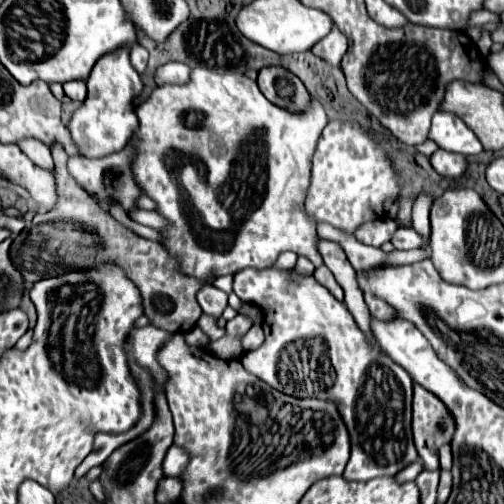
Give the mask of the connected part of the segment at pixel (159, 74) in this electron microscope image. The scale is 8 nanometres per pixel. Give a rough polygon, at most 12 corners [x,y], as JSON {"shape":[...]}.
{"shape":[[166,63],[156,71],[158,85],[190,81],[192,67]]}

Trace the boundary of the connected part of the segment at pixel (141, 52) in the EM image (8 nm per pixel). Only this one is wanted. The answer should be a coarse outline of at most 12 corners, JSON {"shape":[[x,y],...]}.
{"shape":[[142,45],[130,49],[130,61],[142,75],[148,65],[148,51]]}

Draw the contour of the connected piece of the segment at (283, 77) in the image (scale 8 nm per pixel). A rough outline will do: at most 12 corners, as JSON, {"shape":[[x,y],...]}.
{"shape":[[280,65],[260,69],[258,87],[268,101],[302,111],[304,83]]}

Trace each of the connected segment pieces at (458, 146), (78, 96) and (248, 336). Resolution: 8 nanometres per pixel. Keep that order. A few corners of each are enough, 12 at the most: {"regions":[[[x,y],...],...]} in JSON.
{"regions":[[[446,111],[432,117],[430,139],[462,155],[484,151],[474,131]],[[84,81],[64,83],[64,93],[74,101],[86,99]],[[254,324],[241,338],[244,351],[257,349],[265,336],[261,324]]]}

